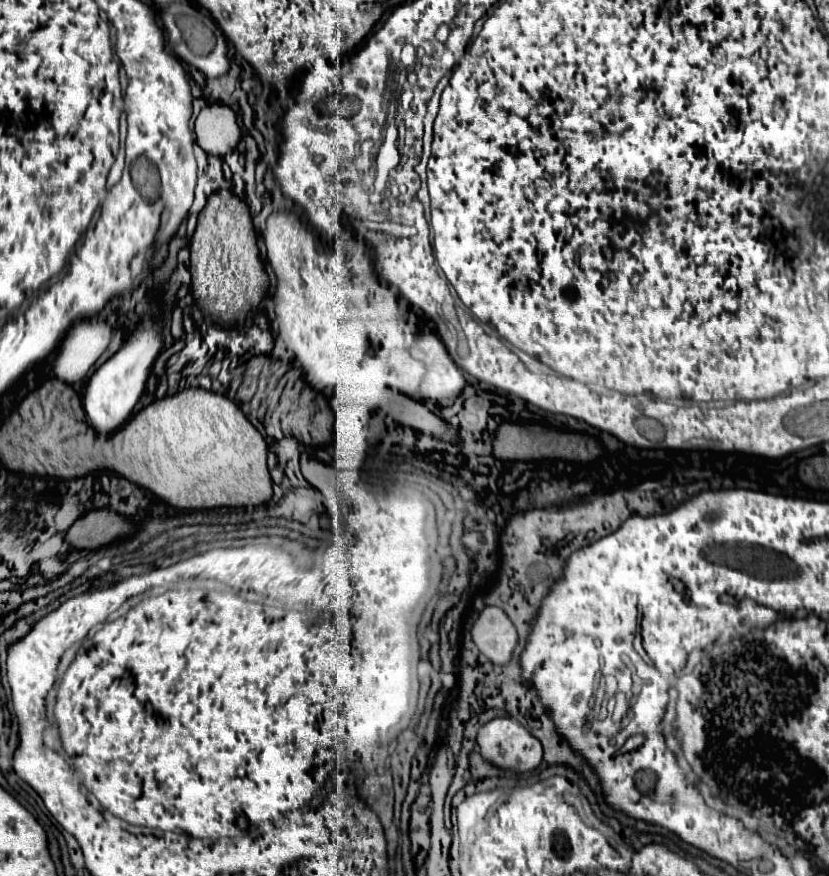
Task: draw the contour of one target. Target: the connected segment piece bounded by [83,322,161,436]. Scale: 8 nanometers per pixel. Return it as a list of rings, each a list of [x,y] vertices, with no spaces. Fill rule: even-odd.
[[[147,322],[133,332],[133,336],[121,346],[117,354],[113,354],[105,364],[101,364],[93,372],[87,384],[83,406],[97,432],[109,436],[131,418],[135,404],[139,402],[139,396],[143,392],[149,368],[157,358],[159,350],[161,350],[161,328],[155,322]]]

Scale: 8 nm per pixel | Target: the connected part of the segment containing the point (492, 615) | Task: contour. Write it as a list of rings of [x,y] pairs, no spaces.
[[[487,606],[473,624],[471,636],[477,648],[497,666],[511,662],[513,650],[519,642],[517,630],[507,614],[497,606]]]

